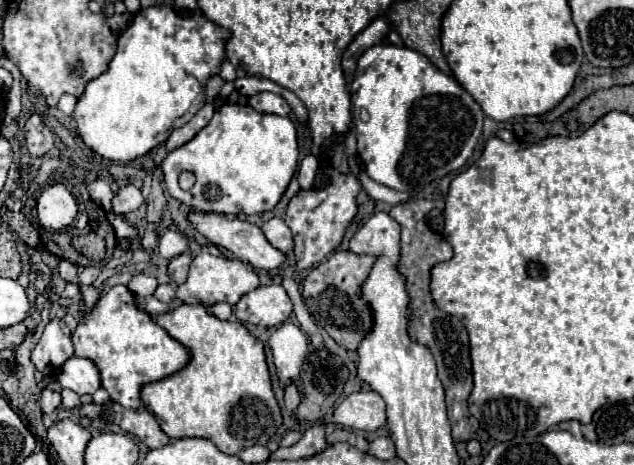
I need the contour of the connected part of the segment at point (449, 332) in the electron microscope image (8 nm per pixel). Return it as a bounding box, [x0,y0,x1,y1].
[390,198,478,442]

